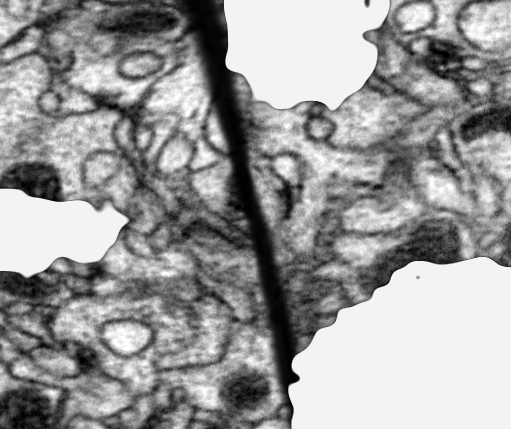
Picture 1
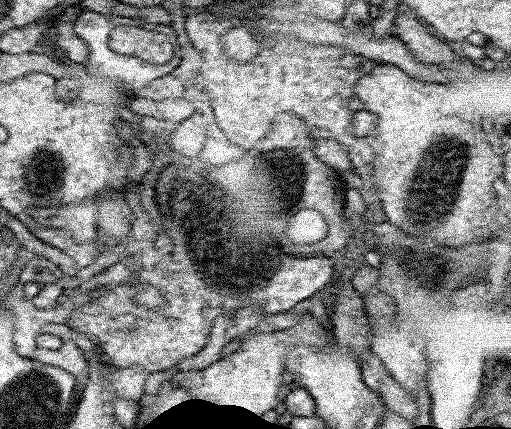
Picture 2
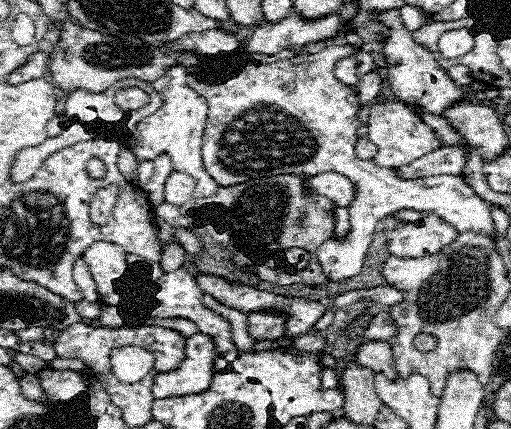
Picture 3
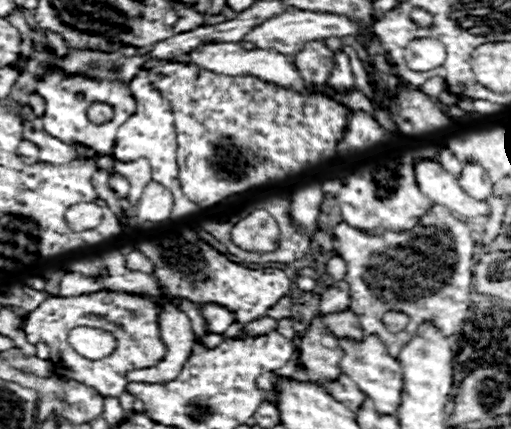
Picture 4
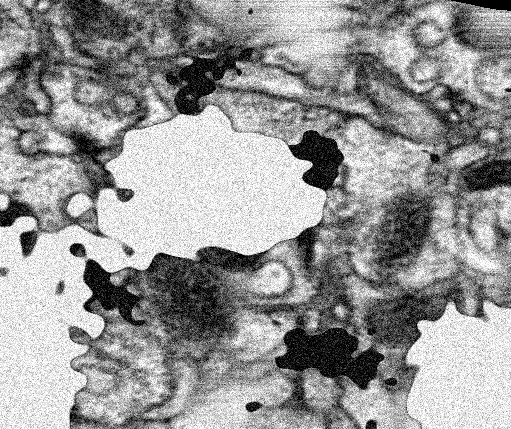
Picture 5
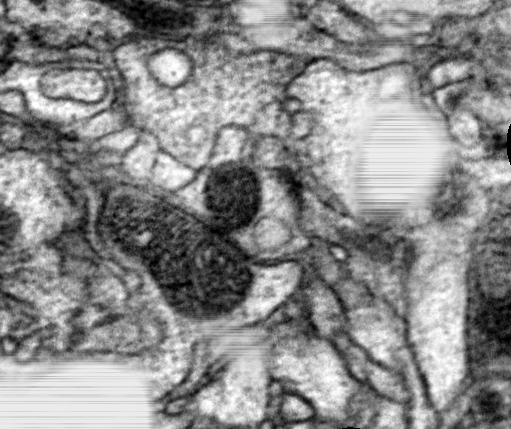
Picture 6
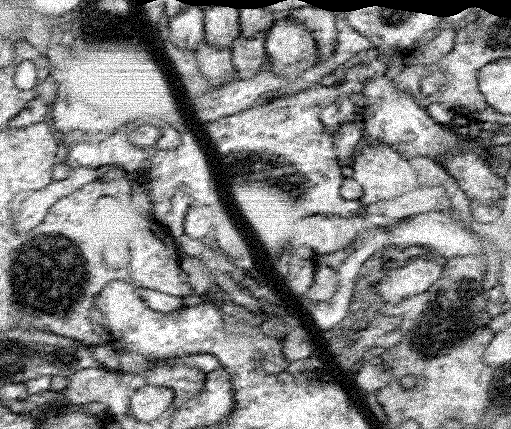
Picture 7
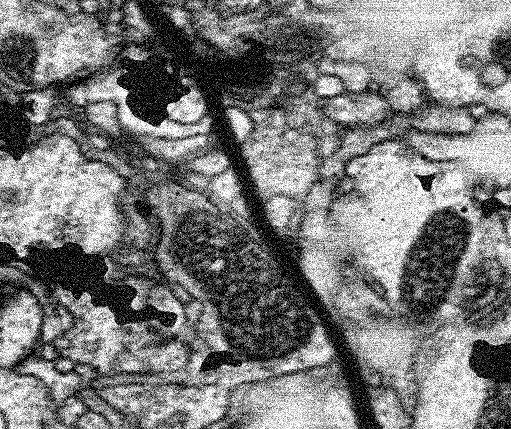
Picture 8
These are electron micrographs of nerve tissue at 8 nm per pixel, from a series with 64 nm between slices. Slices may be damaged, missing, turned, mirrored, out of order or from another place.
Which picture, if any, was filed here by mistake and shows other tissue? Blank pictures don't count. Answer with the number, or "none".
none

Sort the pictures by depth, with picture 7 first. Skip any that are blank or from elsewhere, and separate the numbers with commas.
7, 3, 1, 4, 5, 2, 6, 8

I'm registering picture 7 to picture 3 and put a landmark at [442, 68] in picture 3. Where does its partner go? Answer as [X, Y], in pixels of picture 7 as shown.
[423, 104]

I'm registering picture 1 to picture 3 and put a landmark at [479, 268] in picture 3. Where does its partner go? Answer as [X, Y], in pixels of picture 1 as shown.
[443, 241]

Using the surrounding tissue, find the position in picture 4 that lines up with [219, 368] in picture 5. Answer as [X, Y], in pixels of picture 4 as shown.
[215, 328]

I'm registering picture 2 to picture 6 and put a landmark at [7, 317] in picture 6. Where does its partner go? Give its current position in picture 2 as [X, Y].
[33, 260]

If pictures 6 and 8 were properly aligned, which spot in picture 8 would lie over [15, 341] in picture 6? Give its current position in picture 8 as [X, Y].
[59, 350]

